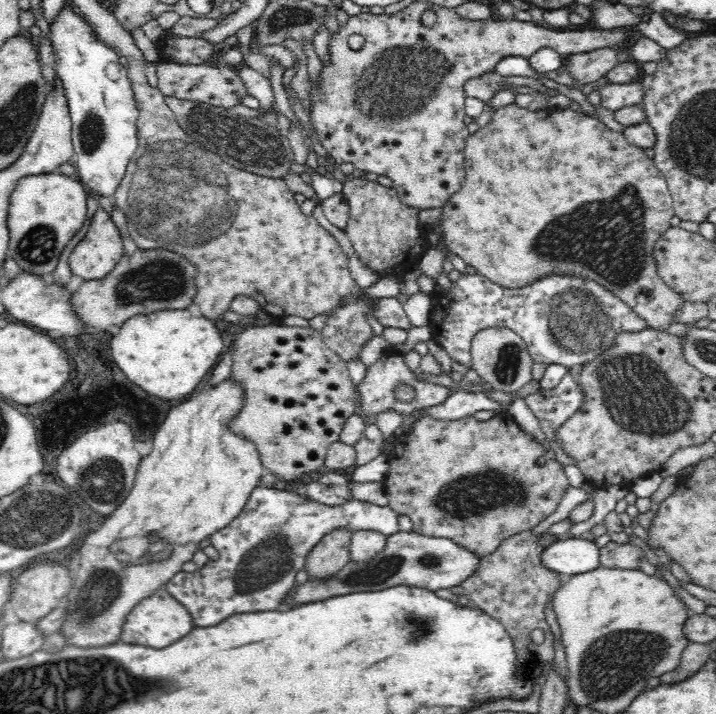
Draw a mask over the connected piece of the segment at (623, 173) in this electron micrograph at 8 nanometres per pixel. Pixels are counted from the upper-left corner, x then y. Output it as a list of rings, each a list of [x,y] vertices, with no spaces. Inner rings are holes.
[[[514,103],[494,111],[492,121],[468,138],[463,153],[465,158],[464,182],[459,192],[452,194],[449,202],[446,202],[440,220],[433,227],[440,234],[441,248],[446,253],[456,253],[467,265],[476,268],[478,274],[504,287],[522,288],[538,279],[546,278],[549,274],[588,278],[596,281],[604,289],[620,298],[620,301],[630,306],[638,316],[646,320],[650,328],[664,331],[674,324],[674,314],[682,308],[685,300],[682,299],[680,293],[670,289],[670,286],[662,280],[656,271],[656,259],[654,259],[653,252],[658,238],[671,227],[670,219],[674,218],[675,211],[666,179],[654,161],[644,153],[644,149],[633,146],[622,133],[613,132],[596,117],[580,112],[573,113],[570,109],[559,110],[551,107],[527,110]],[[574,214],[580,220],[580,224],[554,224],[554,232],[546,232],[552,228],[550,222],[556,222],[564,216],[568,218]]]

